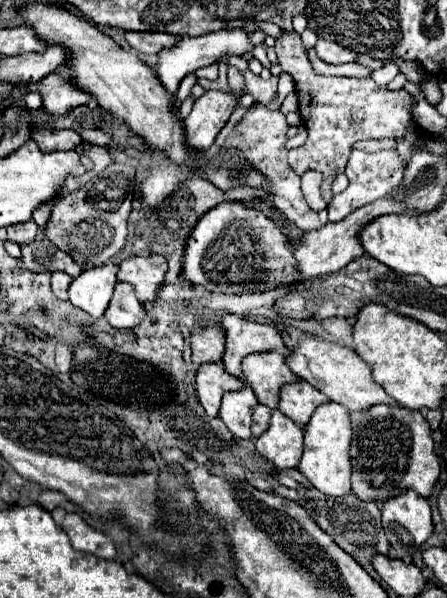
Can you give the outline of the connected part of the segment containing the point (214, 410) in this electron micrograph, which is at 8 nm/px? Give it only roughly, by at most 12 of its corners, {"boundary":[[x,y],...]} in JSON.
{"boundary":[[204,364],[196,376],[198,400],[218,416],[226,392],[244,382],[222,364]]}

